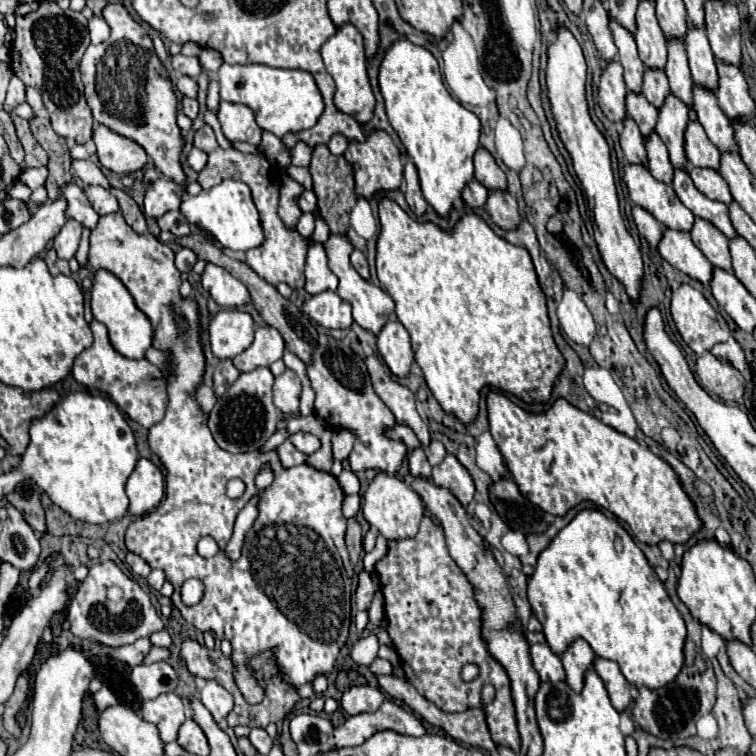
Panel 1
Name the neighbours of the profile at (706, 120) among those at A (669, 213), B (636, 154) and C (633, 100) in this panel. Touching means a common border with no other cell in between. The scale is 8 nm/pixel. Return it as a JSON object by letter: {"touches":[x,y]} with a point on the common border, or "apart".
{"A":"apart","B":"apart","C":"apart"}

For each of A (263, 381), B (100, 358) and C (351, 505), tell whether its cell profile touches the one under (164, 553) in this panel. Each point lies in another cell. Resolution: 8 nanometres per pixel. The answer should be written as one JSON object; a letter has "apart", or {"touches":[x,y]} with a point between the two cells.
{"A":{"touches":[221,447]},"B":{"touches":[166,406]},"C":{"touches":[341,508]}}

